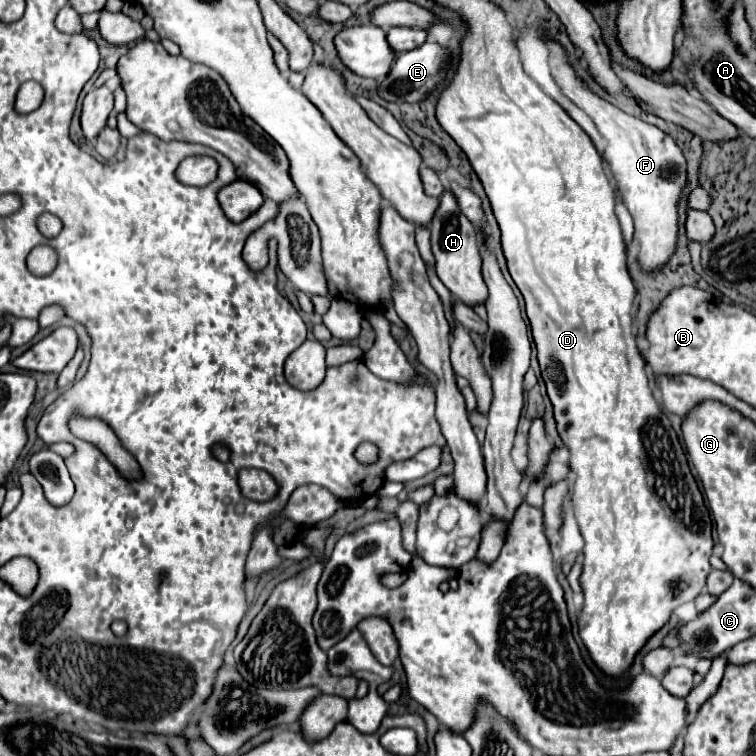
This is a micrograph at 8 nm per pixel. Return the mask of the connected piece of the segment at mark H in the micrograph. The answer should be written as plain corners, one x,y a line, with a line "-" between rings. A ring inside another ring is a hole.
445,188
439,198
439,208
429,224
431,230
431,246
435,256
435,270
441,282
451,290
455,300
465,302
467,306
475,306
487,300
487,286
481,276
481,254
477,244
477,234
473,224
469,224
467,216
457,208
457,198
453,198
451,190

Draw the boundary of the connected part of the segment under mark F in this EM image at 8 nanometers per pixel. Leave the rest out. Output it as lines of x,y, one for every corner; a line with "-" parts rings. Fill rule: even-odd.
547,40
549,66
561,92
575,102
597,126
607,140
605,156
613,170
617,184
625,190
623,202
635,224
635,238
639,242
639,262
643,268
659,268
671,258
677,242
677,198
685,186
685,158
675,140
659,128
621,112
617,106
595,96
581,80
577,80
571,64
567,62
561,44

